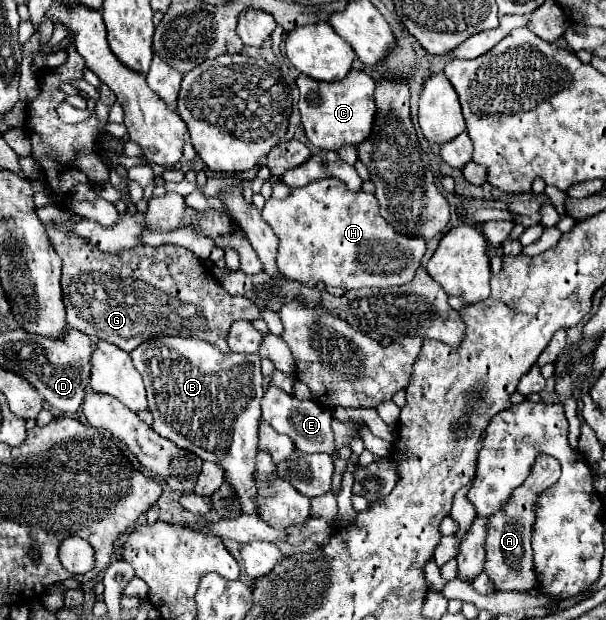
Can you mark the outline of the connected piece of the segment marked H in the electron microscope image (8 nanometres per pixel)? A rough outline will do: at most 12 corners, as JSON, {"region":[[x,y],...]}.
{"region":[[336,177],[270,197],[276,267],[308,287],[400,287],[426,253]]}

